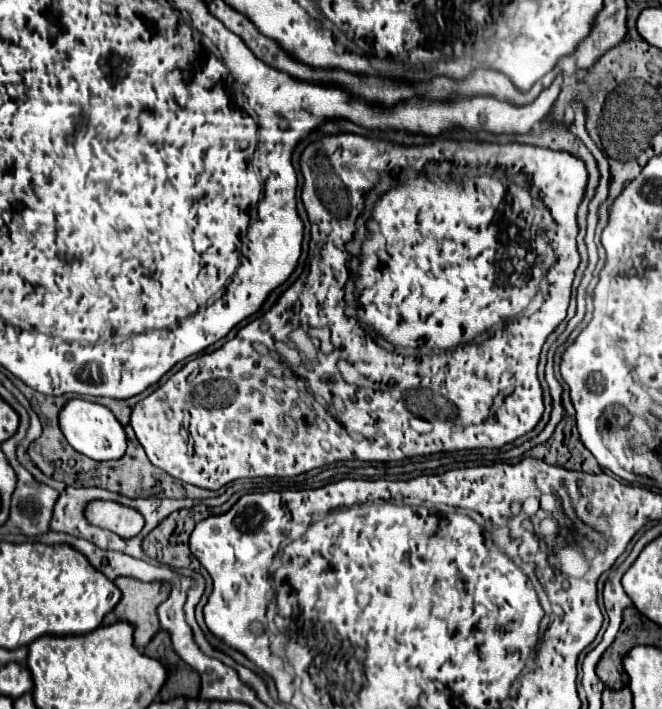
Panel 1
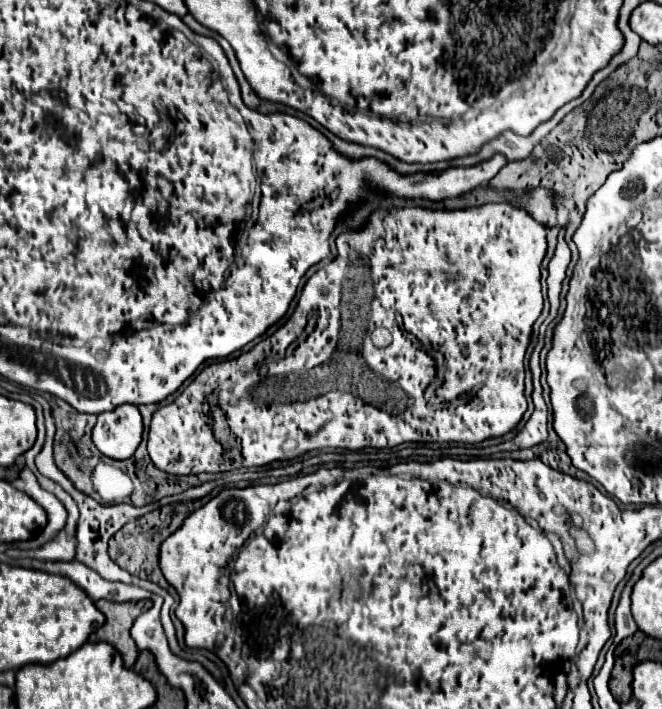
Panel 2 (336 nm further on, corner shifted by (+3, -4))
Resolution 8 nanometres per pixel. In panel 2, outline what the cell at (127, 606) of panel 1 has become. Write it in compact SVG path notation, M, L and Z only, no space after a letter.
M98 600L98 610L106 616L106 624L96 630L90 640L92 642L108 642L112 644L124 660L126 668L132 668L138 658L138 646L134 644L130 636L130 628L134 620L142 614L140 602L110 602L110 600Z

